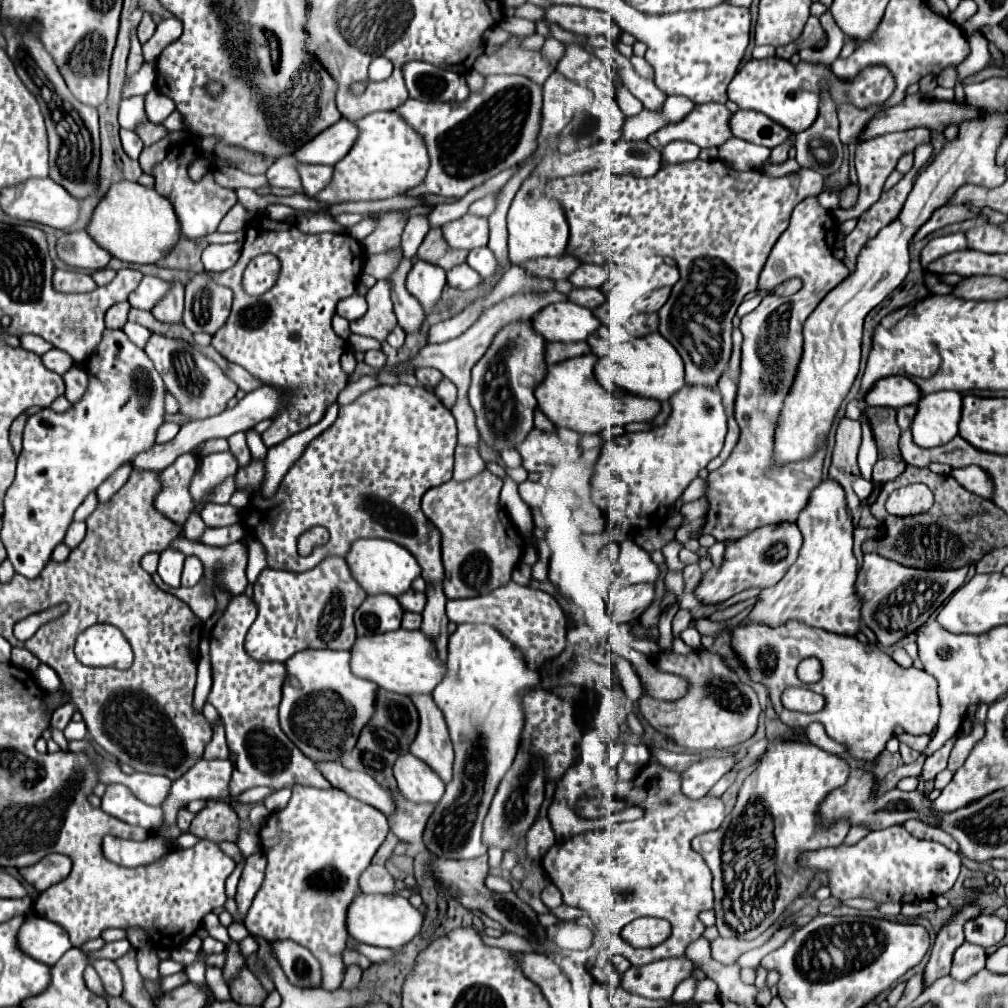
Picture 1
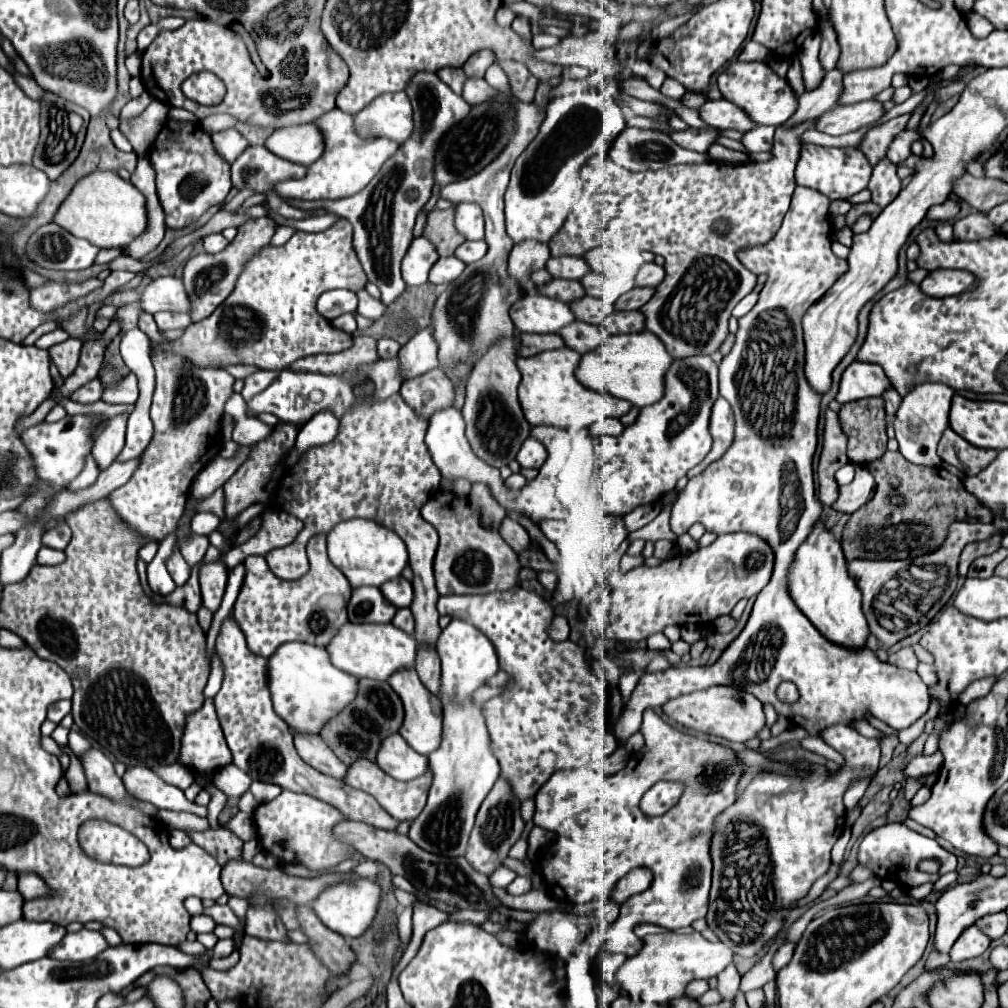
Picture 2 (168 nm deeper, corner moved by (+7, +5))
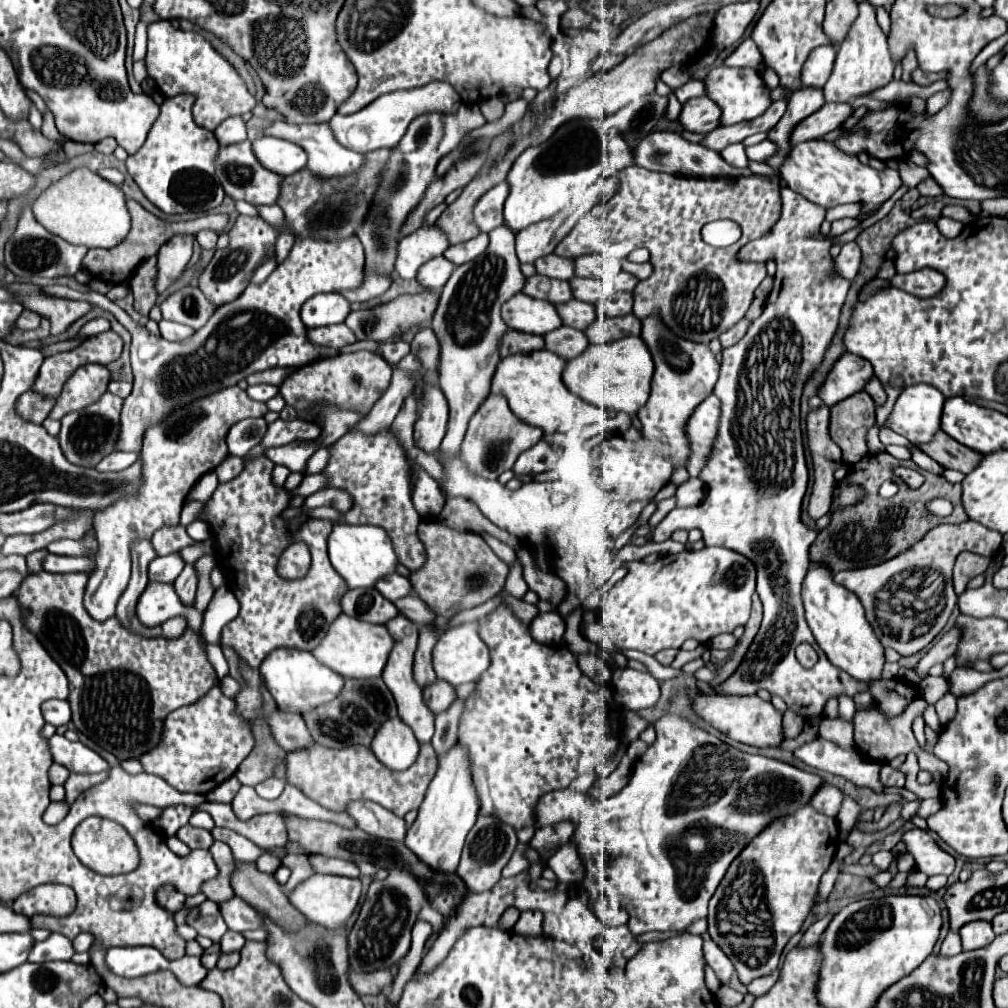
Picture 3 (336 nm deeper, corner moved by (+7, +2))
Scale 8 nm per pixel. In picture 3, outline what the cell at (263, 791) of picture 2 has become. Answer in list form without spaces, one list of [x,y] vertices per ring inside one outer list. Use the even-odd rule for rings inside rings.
[[[269,778],[269,780],[261,782],[261,784],[257,784],[255,792],[265,800],[275,800],[275,798],[281,796],[283,788],[285,788],[285,780],[283,778]]]

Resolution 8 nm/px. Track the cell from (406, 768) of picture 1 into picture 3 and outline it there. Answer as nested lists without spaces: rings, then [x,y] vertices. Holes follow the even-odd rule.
[[[397,716],[381,724],[371,742],[371,750],[387,768],[401,772],[415,762],[419,742],[413,738],[413,730]]]

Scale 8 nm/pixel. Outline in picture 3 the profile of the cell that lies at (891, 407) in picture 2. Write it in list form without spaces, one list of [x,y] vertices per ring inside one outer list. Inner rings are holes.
[[[873,376],[867,384],[865,384],[865,392],[875,400],[875,404],[877,406],[881,406],[883,402],[885,402],[885,390],[883,390],[883,386],[881,386],[881,382],[877,382],[877,378]]]

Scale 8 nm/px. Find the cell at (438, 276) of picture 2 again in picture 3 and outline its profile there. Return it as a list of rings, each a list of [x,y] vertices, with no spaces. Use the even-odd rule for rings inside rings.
[[[437,256],[429,262],[425,262],[419,270],[417,270],[417,282],[427,288],[427,290],[441,290],[445,286],[445,282],[449,280],[449,276],[453,274],[455,266],[445,260],[443,256]]]

